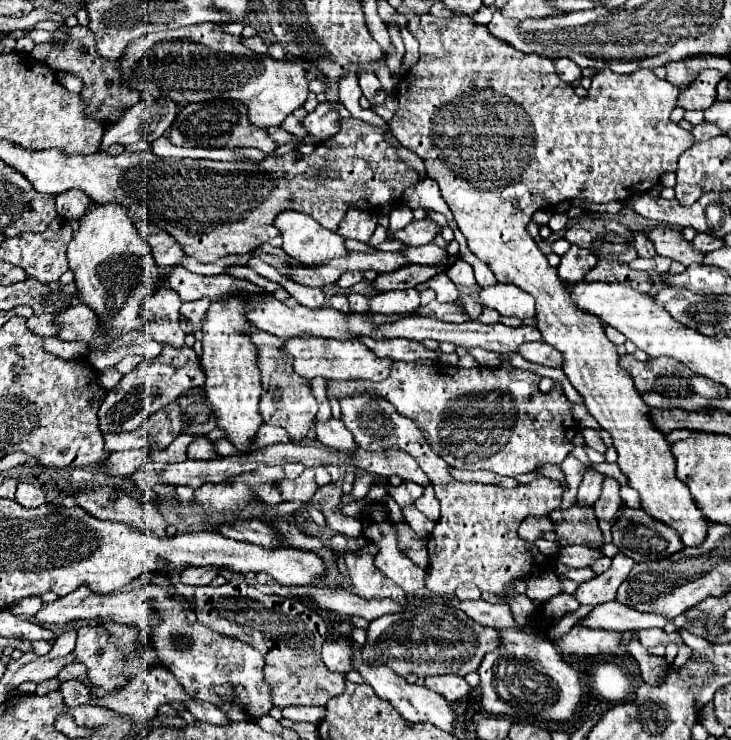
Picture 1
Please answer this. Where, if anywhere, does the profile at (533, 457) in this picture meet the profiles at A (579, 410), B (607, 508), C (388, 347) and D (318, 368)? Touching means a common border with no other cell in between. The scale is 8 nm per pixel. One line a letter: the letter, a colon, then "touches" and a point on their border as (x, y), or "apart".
A: touches (573, 416)
B: apart
C: touches (415, 361)
D: touches (388, 372)

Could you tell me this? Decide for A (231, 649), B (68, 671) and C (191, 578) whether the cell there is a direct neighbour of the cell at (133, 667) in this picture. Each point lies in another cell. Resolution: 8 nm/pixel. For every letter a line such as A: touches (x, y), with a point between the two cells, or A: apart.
A: touches (139, 635)
B: touches (83, 668)
C: apart

